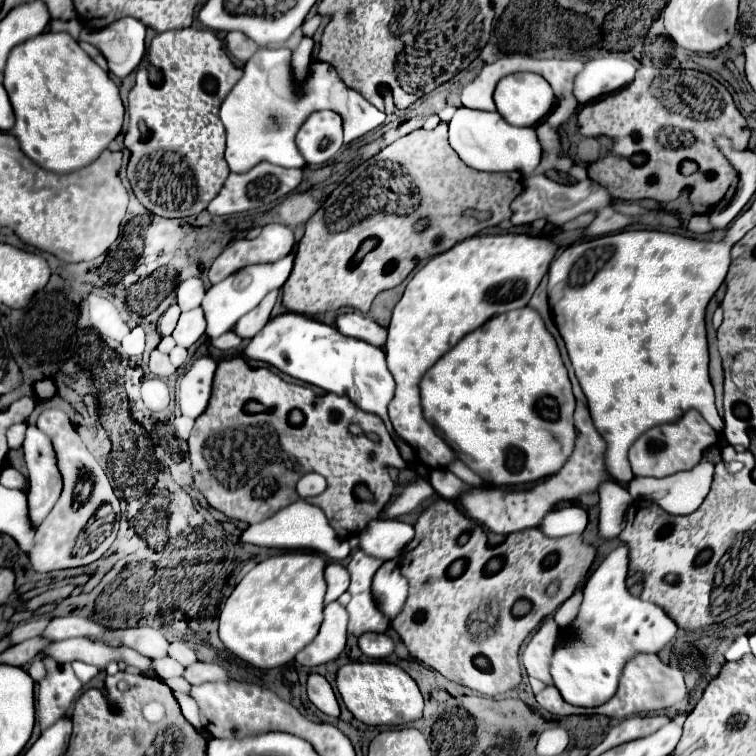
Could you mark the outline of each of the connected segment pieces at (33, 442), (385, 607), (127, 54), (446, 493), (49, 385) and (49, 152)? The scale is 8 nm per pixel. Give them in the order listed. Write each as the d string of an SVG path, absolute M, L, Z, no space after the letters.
M37 426L27 428L23 450L29 470L29 516L31 522L39 526L59 500L63 490L63 478L57 468L57 456L51 438L43 434Z
M385 562L383 568L375 574L375 600L383 614L387 614L391 620L401 612L408 596L408 581L401 576L399 566L395 562Z
M121 18L97 32L85 28L79 40L93 44L109 62L117 78L129 76L145 54L145 26L135 18Z
M431 470L429 474L429 482L435 488L435 492L445 498L445 500L457 500L457 496L461 494L461 490L467 490L469 486L465 482L461 482L453 472L449 470Z
M45 378L45 380L35 382L33 390L35 390L35 398L37 398L39 402L51 400L51 398L57 394L57 386L55 386L55 382L53 382L51 378Z
M43 32L13 48L5 66L3 86L9 92L9 100L17 118L11 132L19 138L21 150L45 170L59 174L75 172L91 164L99 152L103 152L103 148L107 148L107 144L121 132L125 108L119 88L67 32Z

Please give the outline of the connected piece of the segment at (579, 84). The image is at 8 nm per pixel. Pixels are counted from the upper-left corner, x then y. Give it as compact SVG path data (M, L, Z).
M619 56L595 58L585 64L585 70L577 76L575 96L579 104L587 104L599 96L621 90L631 84L635 76L635 66Z

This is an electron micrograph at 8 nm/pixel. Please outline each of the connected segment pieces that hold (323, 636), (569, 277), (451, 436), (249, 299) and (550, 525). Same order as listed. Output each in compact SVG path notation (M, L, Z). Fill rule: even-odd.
M331 602L325 606L325 620L321 624L319 634L315 640L303 648L295 660L301 666L319 666L325 662L335 660L347 644L347 620L349 614L339 602Z
M623 230L571 244L551 264L549 272L549 304L553 308L553 318L585 392L591 418L607 440L607 468L613 480L621 484L629 482L633 500L651 500L669 514L691 514L701 506L711 488L717 446L709 448L695 468L665 478L633 478L627 464L627 448L631 448L647 428L675 422L691 408L699 410L711 428L723 428L709 380L705 312L709 300L725 280L731 263L730 252L727 244L721 242L713 244L709 240L693 240L661 230Z
M525 306L525 308L515 310L515 312L507 312L505 320L503 320L503 314L493 316L491 320L487 320L487 324L483 324L475 332L467 334L455 348L451 348L445 356L441 356L439 362L433 368L429 368L427 374L423 376L421 402L423 402L425 418L443 434L443 438L449 442L449 446L457 452L457 458L463 460L479 476L483 476L487 480L487 484L491 484L491 486L517 486L517 484L527 484L527 482L537 482L541 478L547 478L547 476L555 474L573 452L573 444L575 444L575 426L573 426L575 398L571 392L569 374L567 374L567 368L563 366L555 338L545 328L545 322L539 316L539 312L533 310L531 306Z
M293 254L285 256L283 260L275 262L275 264L259 264L259 266L247 266L231 276L227 276L225 280L213 284L203 300L203 310L205 310L205 320L207 320L207 337L219 338L221 334L233 330L233 326L237 324L237 320L241 316L245 316L249 310L253 310L271 290L281 288L293 268Z
M570 504L545 516L539 528L551 538L559 538L569 534L581 534L586 526L587 512L577 504Z

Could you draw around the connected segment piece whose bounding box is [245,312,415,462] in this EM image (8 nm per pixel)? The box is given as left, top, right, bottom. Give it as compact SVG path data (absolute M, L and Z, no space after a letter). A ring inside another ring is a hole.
M289 312L289 314L281 314L281 316L277 316L277 318L273 318L273 320L269 320L269 322L267 322L267 326L265 326L265 328L263 328L263 330L261 330L261 332L259 332L259 334L255 336L255 338L251 338L251 342L249 342L249 344L247 344L247 348L245 348L245 354L247 354L249 358L253 358L253 360L261 360L261 362L267 362L267 364L271 364L271 366L275 366L277 370L281 370L281 372L285 372L285 374L289 374L289 376L293 376L293 378L297 378L297 380L303 380L303 382L307 382L307 384L315 384L315 386L319 386L319 388L323 388L323 390L327 390L327 392L333 392L333 394L337 394L337 396L347 396L347 398L349 398L349 400L351 400L351 402L353 402L355 406L359 406L359 408L361 408L363 412L371 412L371 414L377 414L377 416L380 416L382 420L385 422L385 425L387 426L389 433L391 434L392 438L396 441L396 445L399 449L402 458L406 462L414 461L413 458L415 457L415 454L412 451L411 446L409 446L407 443L404 443L404 441L402 440L396 440L397 435L393 429L393 426L391 424L391 421L389 420L389 416L387 413L389 400L393 398L393 390L395 390L395 382L393 382L393 376L391 376L391 372L387 370L387 364L385 364L385 352L383 352L383 348L377 348L377 346L373 346L373 344L369 344L369 342L365 342L365 340L359 340L359 338L349 338L349 336L343 336L343 334L341 334L341 332L339 332L337 328L333 328L333 326L327 326L327 324L321 324L321 322L317 322L317 320L311 320L311 318L307 318L307 316L301 316L301 314L293 314L293 312Z

